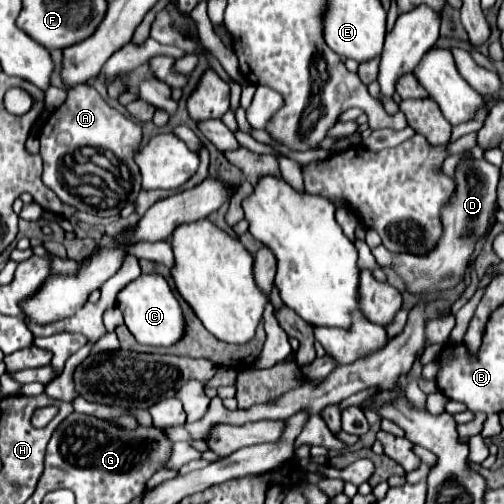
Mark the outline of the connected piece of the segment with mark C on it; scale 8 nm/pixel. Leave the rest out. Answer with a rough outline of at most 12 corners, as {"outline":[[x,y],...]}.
{"outline":[[141,273],[117,295],[141,345],[169,347],[183,317],[167,281]]}

